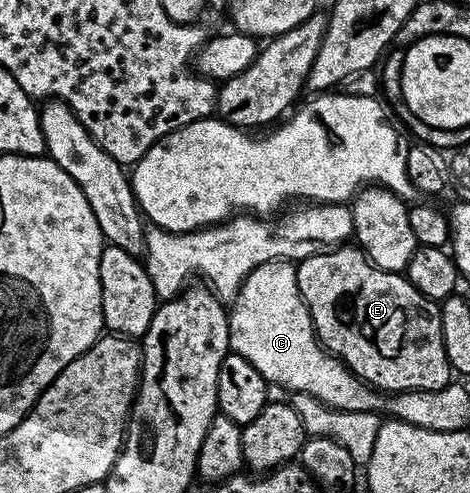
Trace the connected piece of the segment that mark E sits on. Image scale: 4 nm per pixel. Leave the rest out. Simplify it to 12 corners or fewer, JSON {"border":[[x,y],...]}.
{"border":[[344,243],[295,274],[319,344],[392,394],[452,380],[439,305]]}

